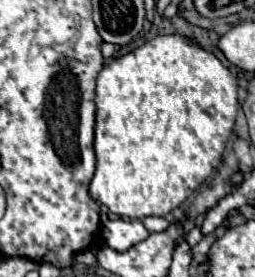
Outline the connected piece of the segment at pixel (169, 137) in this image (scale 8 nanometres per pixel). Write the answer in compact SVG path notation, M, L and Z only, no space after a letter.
M177 34L157 36L105 66L97 76L95 104L97 168L89 194L113 214L139 220L169 214L189 200L211 172L217 170L223 160L223 150L233 136L239 108L237 80L231 72L213 54Z

